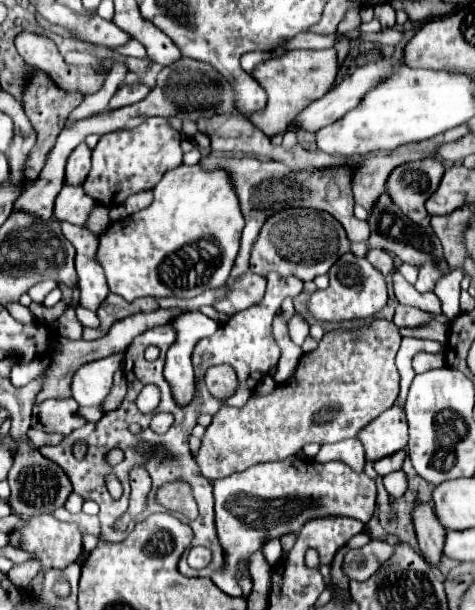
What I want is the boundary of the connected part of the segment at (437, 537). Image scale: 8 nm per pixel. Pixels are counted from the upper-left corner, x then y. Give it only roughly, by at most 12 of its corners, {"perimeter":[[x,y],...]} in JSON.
{"perimeter":[[419,505],[413,521],[423,559],[437,569],[447,531],[431,505]]}

